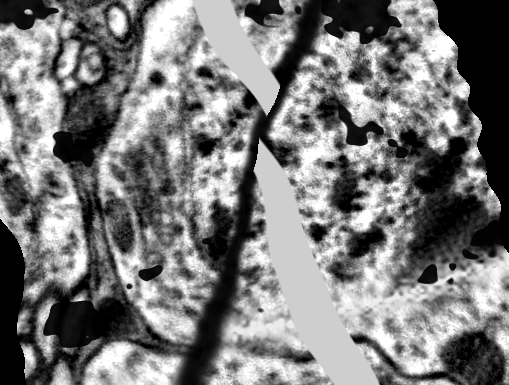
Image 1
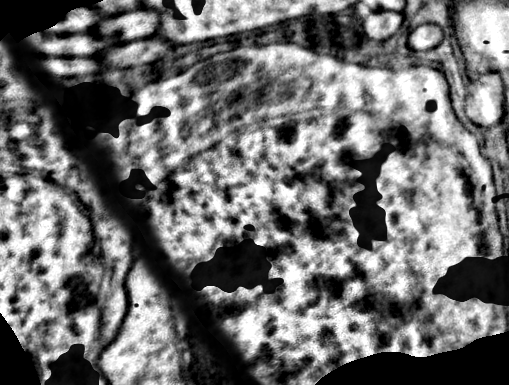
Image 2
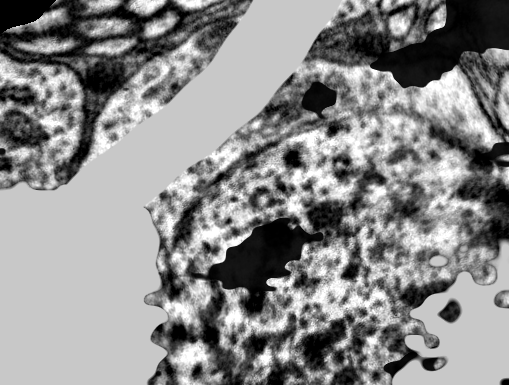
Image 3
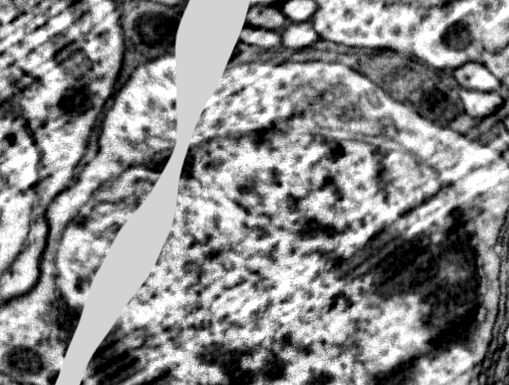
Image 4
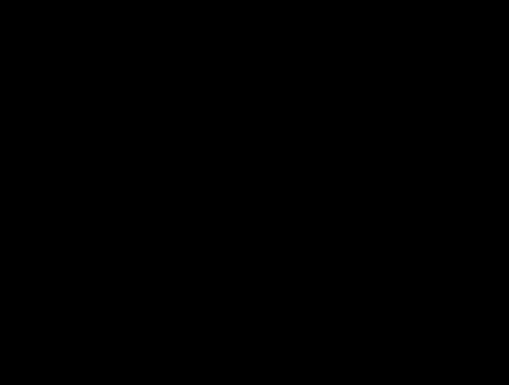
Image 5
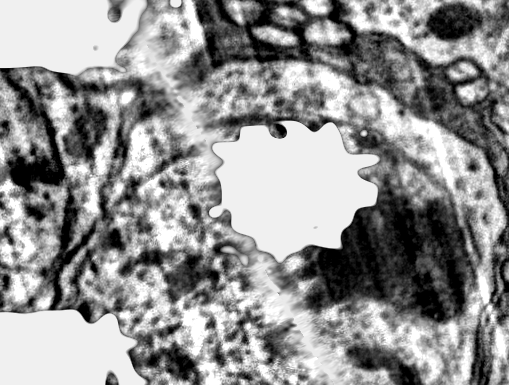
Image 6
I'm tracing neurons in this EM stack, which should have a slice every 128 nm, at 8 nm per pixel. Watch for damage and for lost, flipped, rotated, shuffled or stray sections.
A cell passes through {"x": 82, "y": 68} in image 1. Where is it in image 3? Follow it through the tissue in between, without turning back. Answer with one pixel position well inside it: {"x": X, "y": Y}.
{"x": 398, "y": 24}

